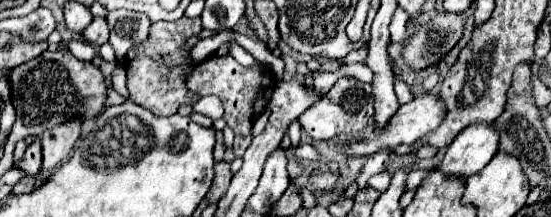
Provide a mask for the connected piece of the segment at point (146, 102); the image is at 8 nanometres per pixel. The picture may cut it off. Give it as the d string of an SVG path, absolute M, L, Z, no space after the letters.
M187 16L171 22L171 30L163 30L163 26L153 24L149 40L143 44L135 44L127 52L127 60L139 60L129 62L127 68L127 90L129 100L133 104L151 110L155 116L171 116L181 104L193 104L195 100L199 100L197 94L185 88L185 72L189 70L189 50L185 50L183 44L187 38L199 36L201 30L203 28L199 24L199 18Z

